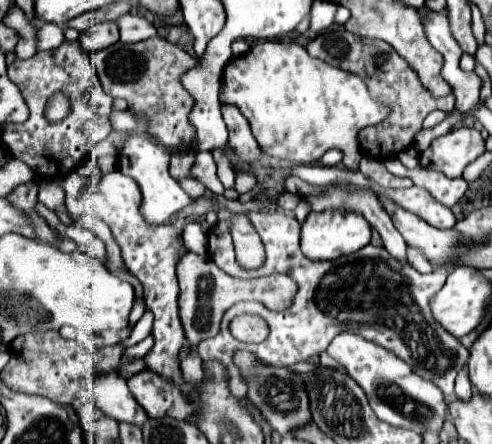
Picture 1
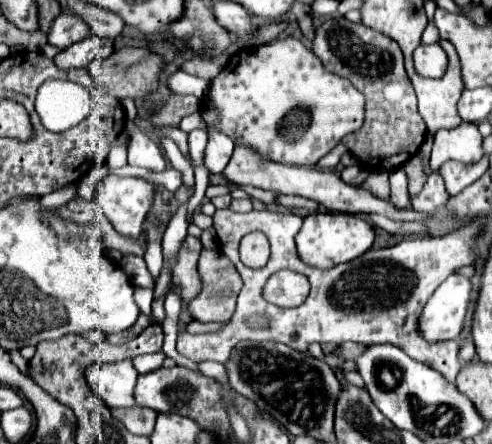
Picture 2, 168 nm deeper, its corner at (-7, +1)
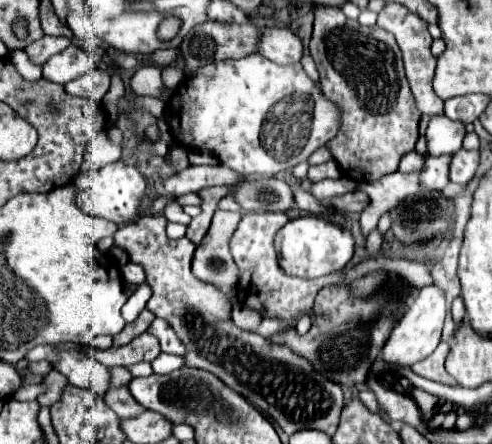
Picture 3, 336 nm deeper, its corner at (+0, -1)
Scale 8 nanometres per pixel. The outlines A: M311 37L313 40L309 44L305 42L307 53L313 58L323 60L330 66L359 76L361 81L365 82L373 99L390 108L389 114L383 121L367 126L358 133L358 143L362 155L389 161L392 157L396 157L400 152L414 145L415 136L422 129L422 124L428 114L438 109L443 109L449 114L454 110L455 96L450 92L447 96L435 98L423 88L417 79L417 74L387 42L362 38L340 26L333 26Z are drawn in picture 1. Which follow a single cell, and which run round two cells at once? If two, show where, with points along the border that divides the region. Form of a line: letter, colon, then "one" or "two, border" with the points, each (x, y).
A: one

